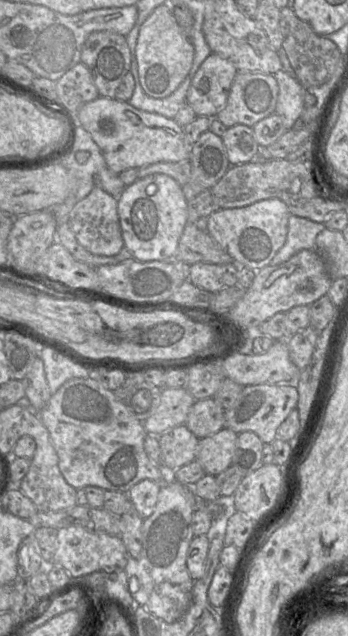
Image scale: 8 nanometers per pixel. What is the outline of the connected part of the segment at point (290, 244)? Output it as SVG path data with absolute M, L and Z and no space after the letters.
M290 215L285 244L270 261L270 265L281 264L301 250L314 250L316 248L316 237L325 228L323 223Z

